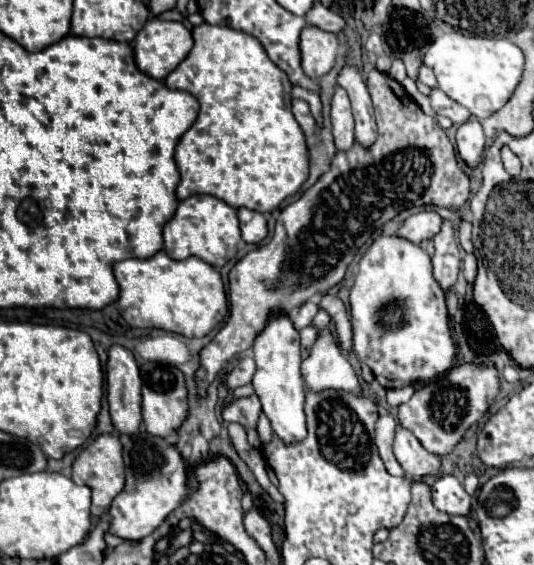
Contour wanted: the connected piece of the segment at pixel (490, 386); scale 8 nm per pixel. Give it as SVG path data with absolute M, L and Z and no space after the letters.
M462 364L454 366L446 376L424 384L414 392L414 396L400 404L398 420L400 424L410 430L420 444L432 454L448 454L466 434L466 430L478 422L484 412L490 408L494 398L500 390L500 376L494 364Z

